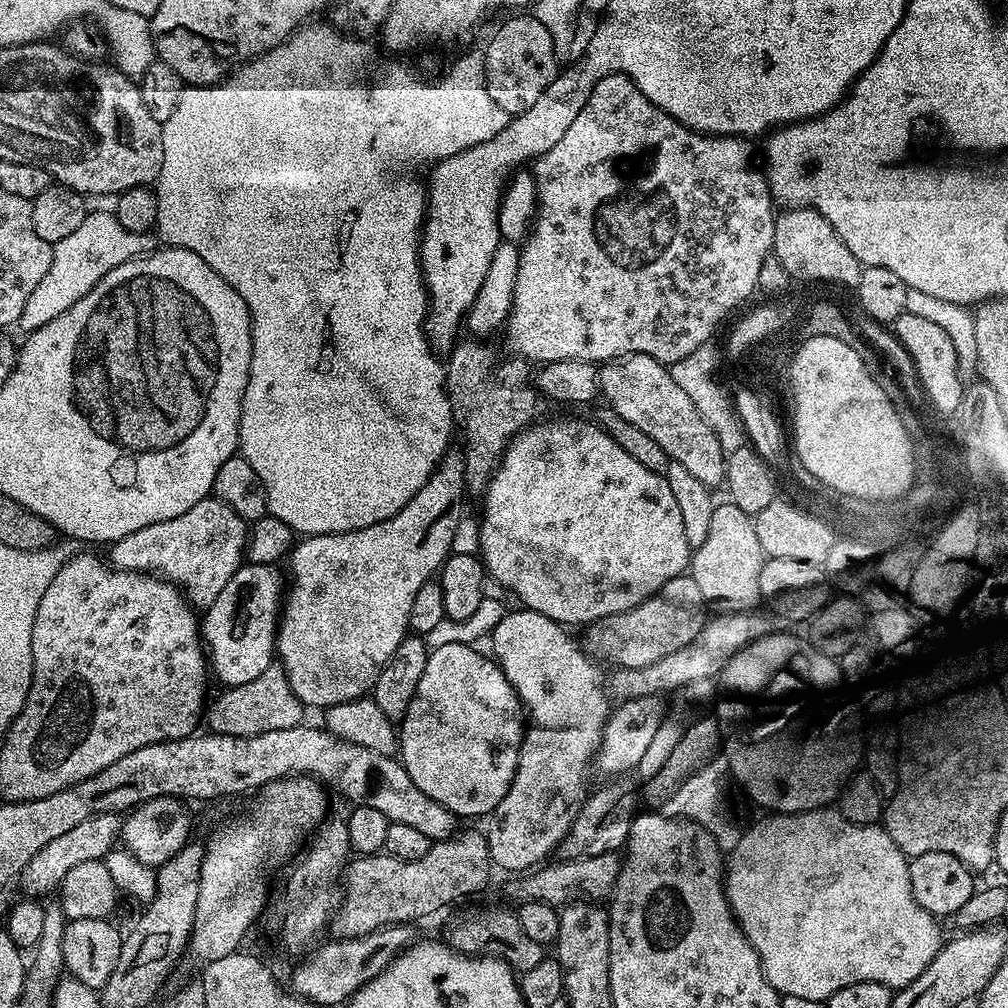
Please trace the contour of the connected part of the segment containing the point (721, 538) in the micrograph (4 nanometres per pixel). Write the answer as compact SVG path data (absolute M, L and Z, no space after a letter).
M720 502L710 521L710 534L706 534L706 542L691 553L690 575L694 582L698 582L704 601L713 609L721 613L750 612L761 603L760 579L765 559L758 542L755 519L748 516L746 510L738 510L738 506L731 502Z

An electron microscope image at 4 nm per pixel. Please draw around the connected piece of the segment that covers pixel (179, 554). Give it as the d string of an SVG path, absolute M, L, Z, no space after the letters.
M215 498L200 500L198 506L190 506L190 510L186 510L186 514L178 514L178 518L170 518L154 526L142 526L142 530L134 530L134 534L126 534L126 538L116 541L110 548L110 563L113 568L121 568L127 572L159 574L171 580L182 589L193 609L203 610L210 607L218 594L222 594L222 586L226 586L226 582L230 582L240 565L245 563L249 527L249 521L230 510L226 502Z

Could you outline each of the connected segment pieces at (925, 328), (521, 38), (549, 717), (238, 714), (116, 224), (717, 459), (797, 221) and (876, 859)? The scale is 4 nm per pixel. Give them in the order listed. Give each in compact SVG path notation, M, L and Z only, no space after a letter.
M904 311L894 322L894 335L913 359L914 376L920 379L920 384L924 387L929 402L940 412L959 413L966 384L965 381L960 381L962 365L956 359L956 352L950 342L950 334L946 334L942 326L913 312Z
M512 14L497 30L484 53L484 77L490 98L506 110L509 118L522 114L534 106L535 100L554 82L558 71L558 59L550 33L531 14Z
M521 607L519 611L506 613L493 626L490 649L510 686L516 691L526 713L527 723L531 725L524 733L524 741L520 743L520 751L514 760L514 782L506 798L502 798L495 812L491 813L492 825L486 828L493 865L497 869L505 868L508 872L516 872L512 874L535 869L541 862L547 861L551 857L548 855L551 852L553 855L559 849L562 838L566 838L581 807L578 800L576 802L576 792L572 788L582 787L588 767L591 764L593 767L596 751L600 749L604 737L604 723L608 721L610 711L610 696L605 691L605 673L600 673L601 665L588 654L583 643L577 637L575 640L565 625L546 618L546 614L538 614L525 607Z
M280 666L262 670L254 682L246 682L237 688L224 688L221 693L207 709L206 724L208 720L212 727L209 729L222 736L257 736L266 734L268 730L286 730L290 726L298 726L305 719L305 705L301 704L294 690L290 690L290 682Z
M89 211L88 217L82 222L82 226L78 226L78 230L71 232L67 238L62 238L62 242L52 245L50 270L46 270L42 282L38 282L34 294L30 294L26 306L22 306L22 314L18 321L21 333L27 334L46 326L46 322L58 318L58 314L62 314L62 310L70 310L70 306L74 306L74 302L78 302L78 298L86 298L86 294L90 294L90 290L94 290L94 286L98 286L98 282L102 282L102 278L106 278L106 274L110 274L110 270L114 270L114 266L122 266L122 262L130 262L138 259L139 256L146 256L150 252L155 252L157 247L158 240L152 232L126 230L126 226L122 226L122 222L111 211Z
M634 354L620 356L617 360L609 360L600 368L600 389L603 399L617 412L622 419L630 422L630 426L638 426L645 434L650 434L662 450L666 450L669 461L686 466L698 482L702 482L710 490L725 483L724 466L726 453L718 442L716 432L698 414L694 402L674 382L669 365L660 364L650 354Z
M789 208L777 215L772 251L793 281L821 280L830 286L846 282L851 290L860 281L862 266L858 258L846 250L846 242L838 238L834 226L830 226L830 222L813 208Z
M832 806L811 808L808 812L790 812L787 814L769 815L769 820L760 820L752 829L741 835L738 846L727 857L726 875L724 878L724 892L728 896L728 904L736 915L740 929L754 946L760 956L764 976L774 986L781 996L794 998L814 998L827 1002L842 986L854 986L854 982L878 982L887 988L899 990L905 988L934 958L940 953L942 939L940 940L941 921L931 916L914 898L914 890L910 886L909 857L890 838L890 834L879 823L855 824L847 820L843 812Z

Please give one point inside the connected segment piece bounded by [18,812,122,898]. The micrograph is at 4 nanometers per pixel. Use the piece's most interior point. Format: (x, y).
(92, 840)

